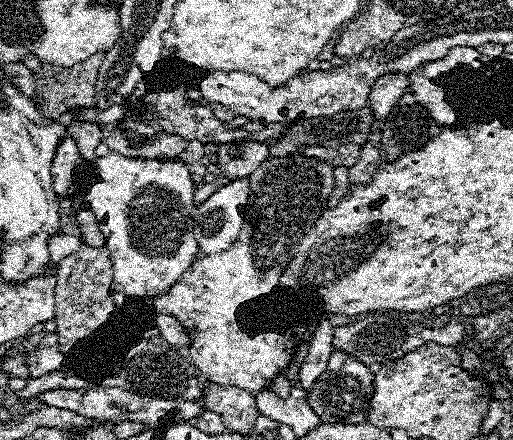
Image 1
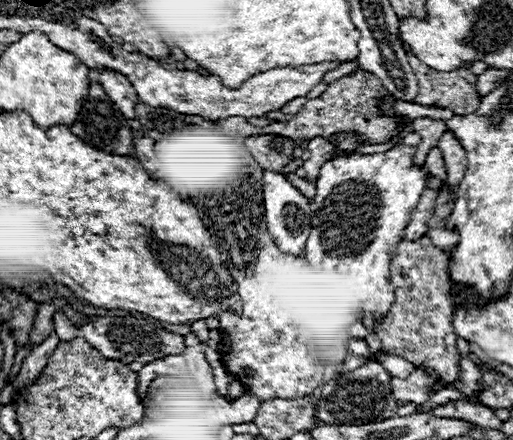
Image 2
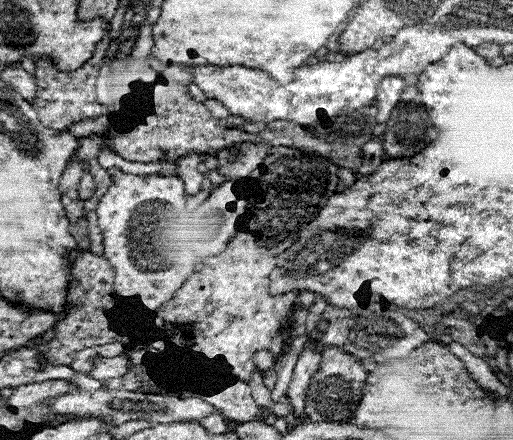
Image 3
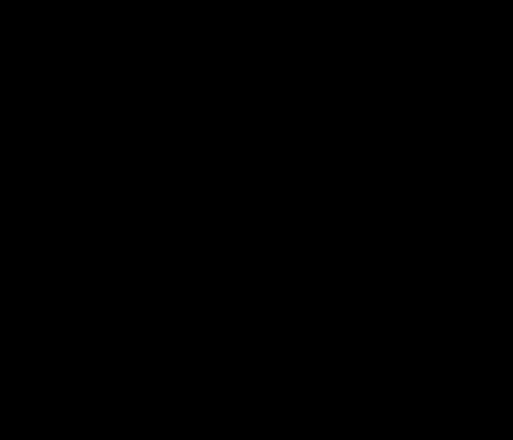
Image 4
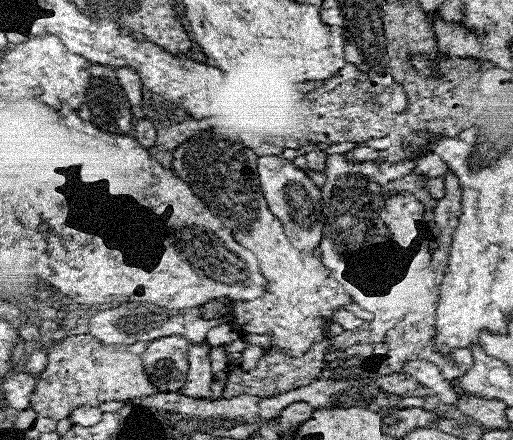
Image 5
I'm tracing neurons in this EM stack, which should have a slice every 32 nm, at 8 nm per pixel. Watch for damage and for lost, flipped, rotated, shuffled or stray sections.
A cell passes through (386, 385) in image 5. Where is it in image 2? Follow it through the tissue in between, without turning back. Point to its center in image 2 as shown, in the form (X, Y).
(414, 390)

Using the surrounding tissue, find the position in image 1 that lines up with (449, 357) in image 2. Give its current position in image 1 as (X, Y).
(63, 337)

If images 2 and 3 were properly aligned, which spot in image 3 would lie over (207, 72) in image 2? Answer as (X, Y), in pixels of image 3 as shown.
(307, 62)

